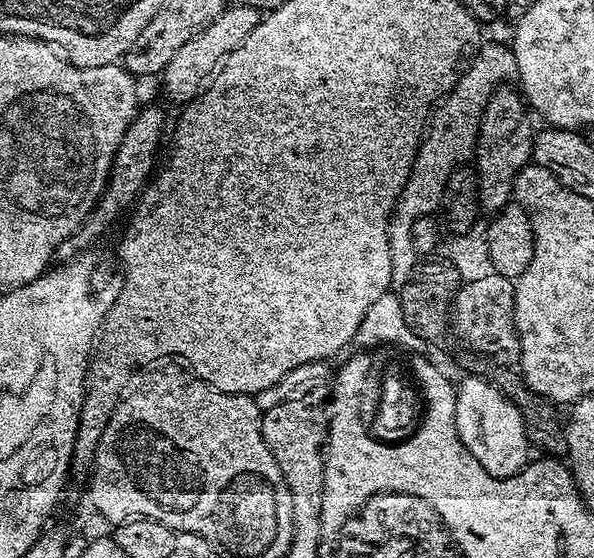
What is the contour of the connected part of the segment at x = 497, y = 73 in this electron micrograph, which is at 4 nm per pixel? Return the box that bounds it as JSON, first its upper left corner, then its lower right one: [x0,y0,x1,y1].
[388,42,518,291]

